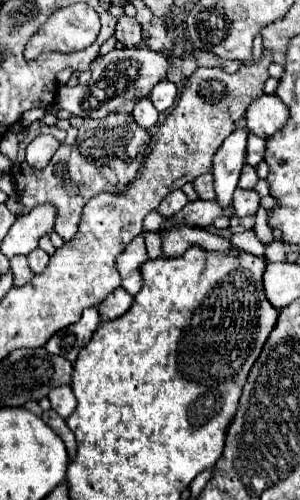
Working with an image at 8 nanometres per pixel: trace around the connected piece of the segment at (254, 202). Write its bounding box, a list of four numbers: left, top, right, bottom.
[232,188,260,218]

